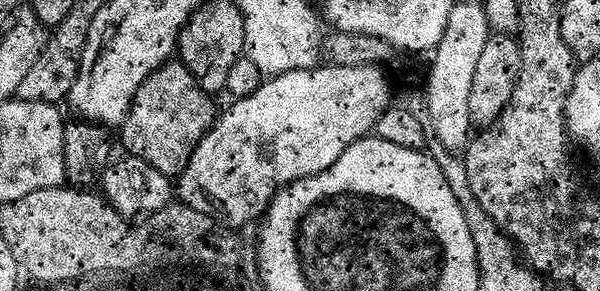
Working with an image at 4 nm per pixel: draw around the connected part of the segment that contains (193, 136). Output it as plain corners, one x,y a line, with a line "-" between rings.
164,65
145,77
121,124
122,146
168,177
175,177
186,168
195,144
217,118
215,103
211,100
214,98
193,81
192,72
186,66
178,66

